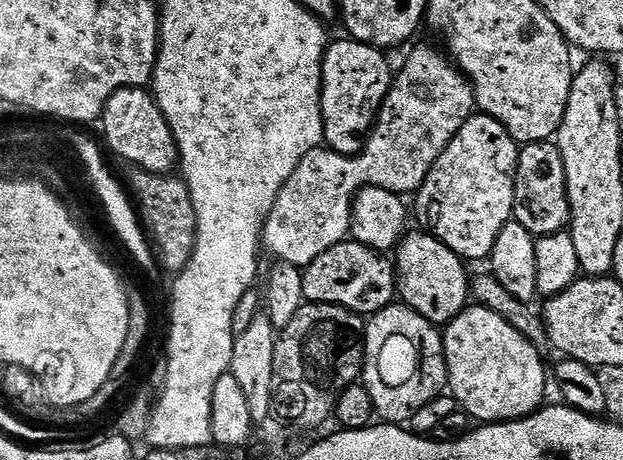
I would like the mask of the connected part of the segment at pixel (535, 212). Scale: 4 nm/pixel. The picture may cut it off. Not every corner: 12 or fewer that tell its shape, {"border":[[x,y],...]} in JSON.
{"border":[[520,148],[512,218],[534,237],[572,215],[562,154]]}

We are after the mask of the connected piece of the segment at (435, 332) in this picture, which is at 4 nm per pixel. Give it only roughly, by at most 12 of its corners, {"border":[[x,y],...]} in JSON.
{"border":[[402,302],[364,329],[362,383],[407,425],[445,391],[444,338]]}

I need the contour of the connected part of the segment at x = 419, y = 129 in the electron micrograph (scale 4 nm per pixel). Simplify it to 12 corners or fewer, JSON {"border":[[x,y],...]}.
{"border":[[443,51],[395,73],[359,153],[310,150],[262,244],[307,266],[362,188],[420,191],[476,108]]}

